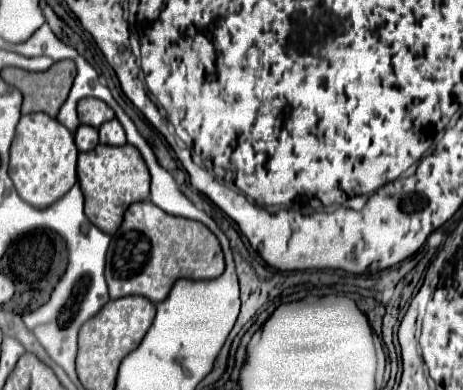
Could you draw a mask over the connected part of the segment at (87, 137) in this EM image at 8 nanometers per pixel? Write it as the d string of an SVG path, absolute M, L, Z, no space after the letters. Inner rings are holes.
M79 125L75 131L75 143L79 151L91 151L99 143L97 129L93 129L91 125Z

